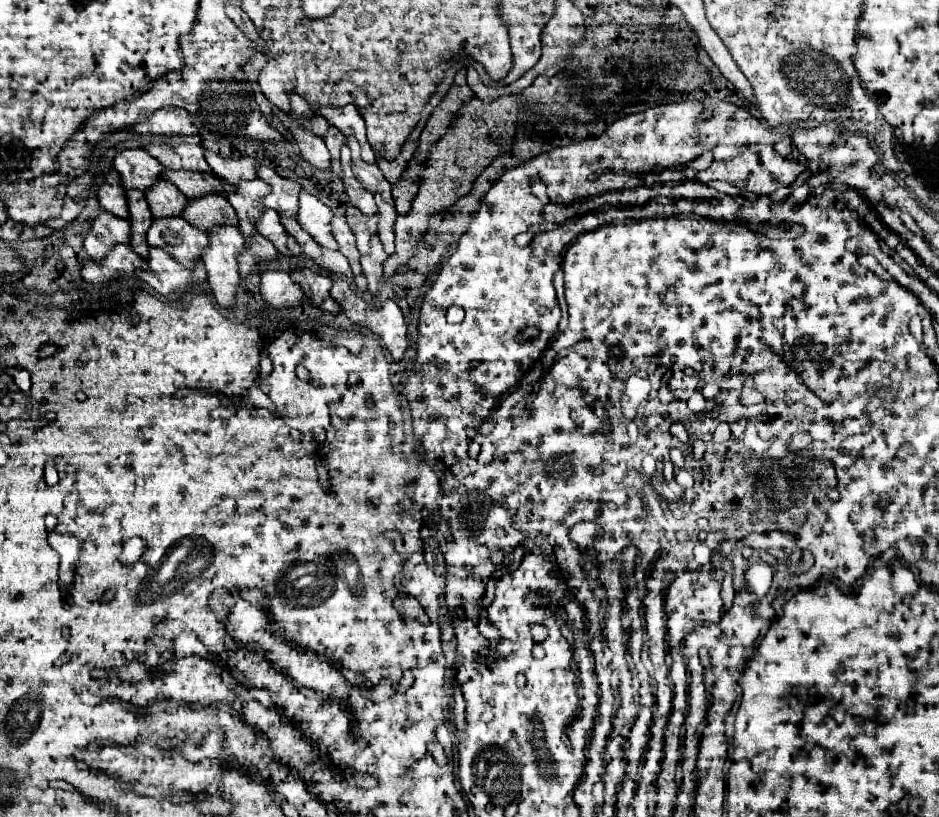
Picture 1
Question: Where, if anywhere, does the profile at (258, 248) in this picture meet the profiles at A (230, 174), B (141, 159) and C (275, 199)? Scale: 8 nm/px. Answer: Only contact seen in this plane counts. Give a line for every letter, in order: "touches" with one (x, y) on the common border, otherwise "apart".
A: apart
B: apart
C: apart

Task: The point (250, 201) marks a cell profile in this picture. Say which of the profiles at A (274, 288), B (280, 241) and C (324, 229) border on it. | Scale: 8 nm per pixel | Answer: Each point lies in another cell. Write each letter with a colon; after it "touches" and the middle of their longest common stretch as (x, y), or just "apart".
A: apart
B: touches (257, 219)
C: apart

